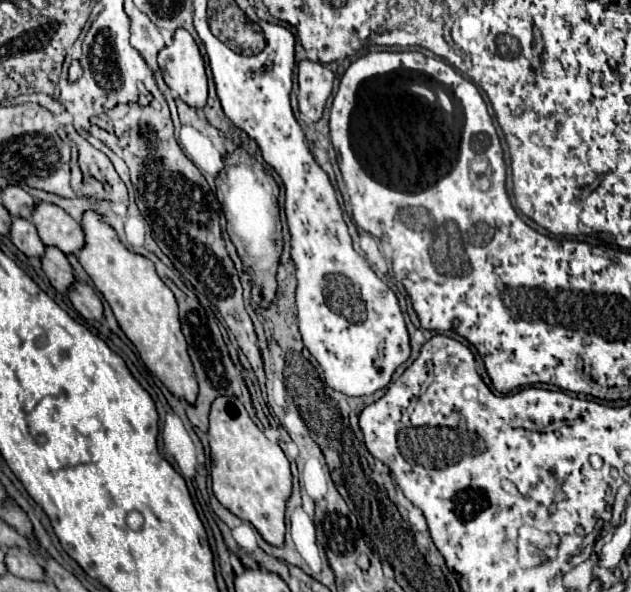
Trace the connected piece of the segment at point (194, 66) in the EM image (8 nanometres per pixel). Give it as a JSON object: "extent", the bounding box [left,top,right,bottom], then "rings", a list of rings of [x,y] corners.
{"extent":[157,27,207,107],"rings":[[[179,27],[171,45],[165,45],[157,59],[165,83],[175,89],[185,103],[203,107],[207,101],[207,73],[199,45],[191,33]]]}

